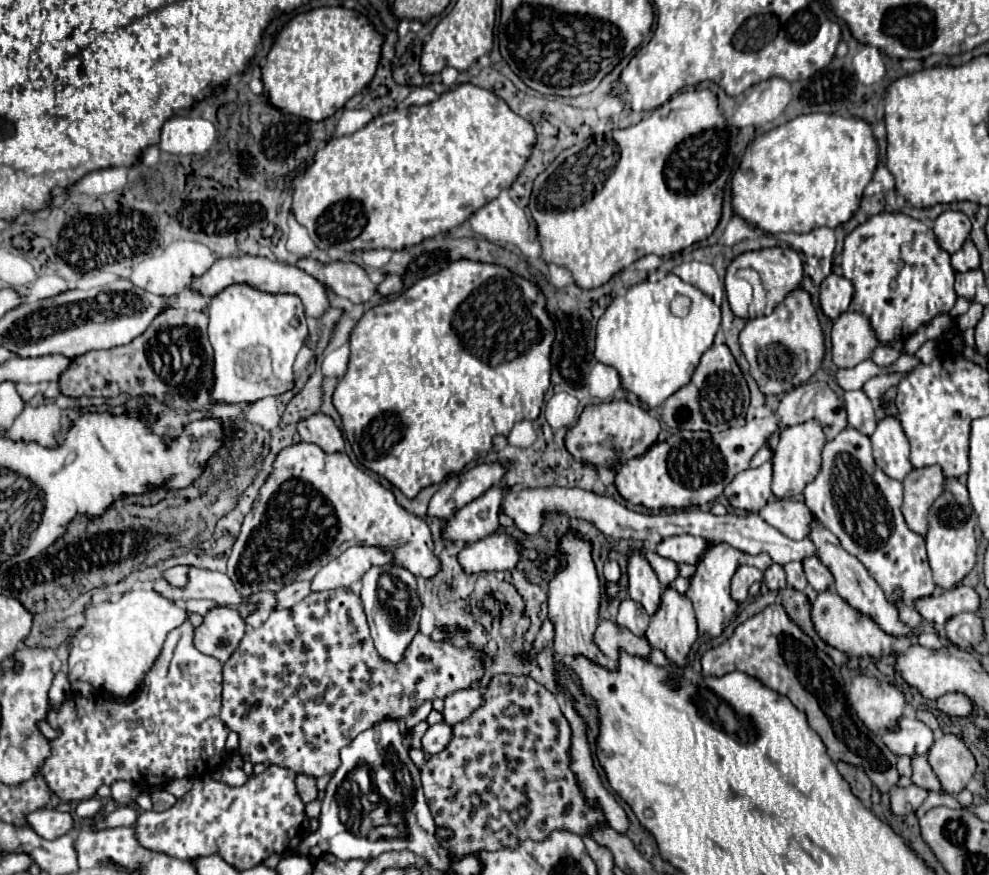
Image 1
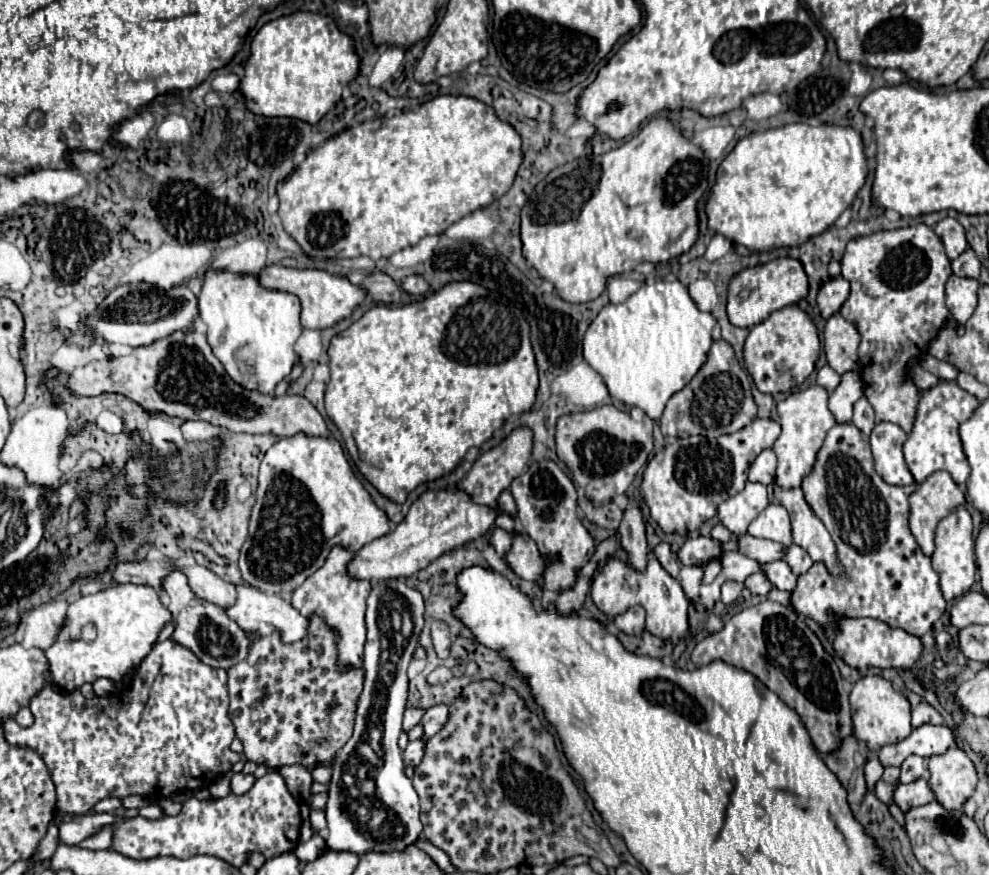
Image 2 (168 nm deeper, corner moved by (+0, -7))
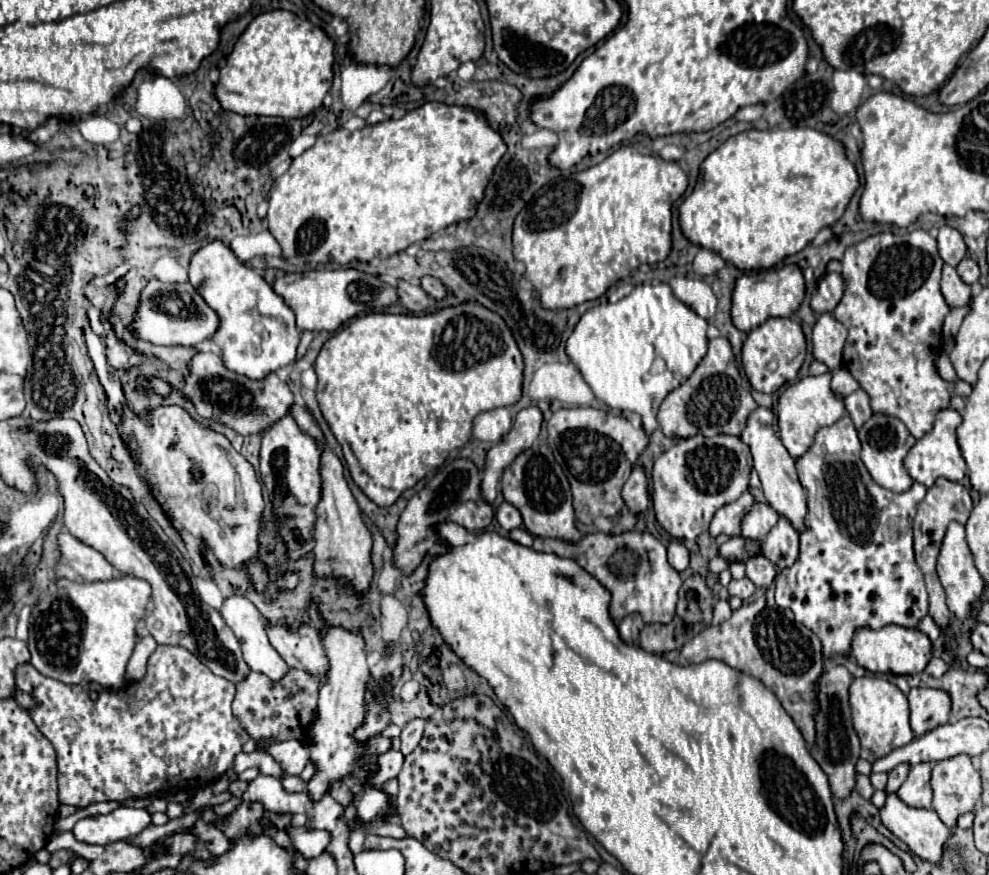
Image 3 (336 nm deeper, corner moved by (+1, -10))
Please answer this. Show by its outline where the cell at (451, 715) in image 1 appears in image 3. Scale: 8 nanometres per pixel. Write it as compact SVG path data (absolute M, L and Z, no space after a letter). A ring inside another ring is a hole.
M413 719L405 725L401 733L401 753L403 755L409 755L419 745L419 741L423 739L425 725L427 725L427 719Z

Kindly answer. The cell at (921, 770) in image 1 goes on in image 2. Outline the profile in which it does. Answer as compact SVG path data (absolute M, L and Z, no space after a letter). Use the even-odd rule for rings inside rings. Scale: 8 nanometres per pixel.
M908 756L902 766L900 766L900 782L902 784L908 784L908 782L914 782L916 778L930 778L926 766L924 766L924 760L920 756Z

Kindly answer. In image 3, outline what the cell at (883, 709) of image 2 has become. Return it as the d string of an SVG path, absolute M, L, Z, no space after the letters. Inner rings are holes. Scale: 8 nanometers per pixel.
M859 677L849 687L849 703L853 727L861 739L861 759L875 763L889 751L903 747L913 739L909 727L909 703L907 697L889 681L881 677Z

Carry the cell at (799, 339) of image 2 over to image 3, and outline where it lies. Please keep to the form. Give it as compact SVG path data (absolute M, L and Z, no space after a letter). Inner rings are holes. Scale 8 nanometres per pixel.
M773 317L767 319L761 327L753 329L743 343L743 369L755 391L775 393L783 385L797 379L797 373L807 355L807 341L799 321Z

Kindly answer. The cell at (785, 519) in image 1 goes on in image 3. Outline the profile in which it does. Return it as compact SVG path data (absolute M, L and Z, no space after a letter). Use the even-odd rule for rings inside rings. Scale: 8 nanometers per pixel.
M755 503L753 511L749 511L749 515L745 515L743 519L741 535L749 539L765 541L765 537L777 525L777 521L779 521L779 515L777 511L773 511L773 507L769 507L769 503Z

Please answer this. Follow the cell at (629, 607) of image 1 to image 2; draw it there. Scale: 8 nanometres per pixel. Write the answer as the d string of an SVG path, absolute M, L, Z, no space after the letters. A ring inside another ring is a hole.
M634 606L624 614L614 618L614 626L624 634L642 634L644 632L644 618L646 612L642 606Z

